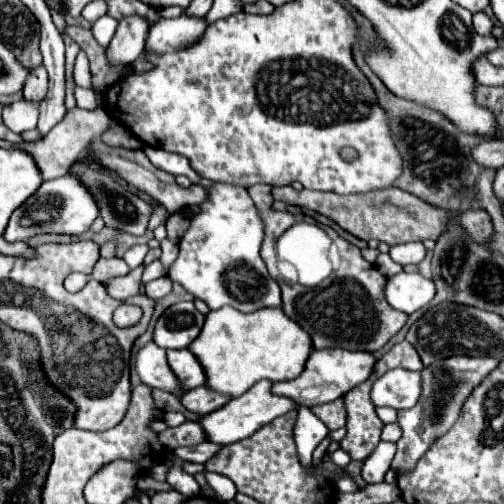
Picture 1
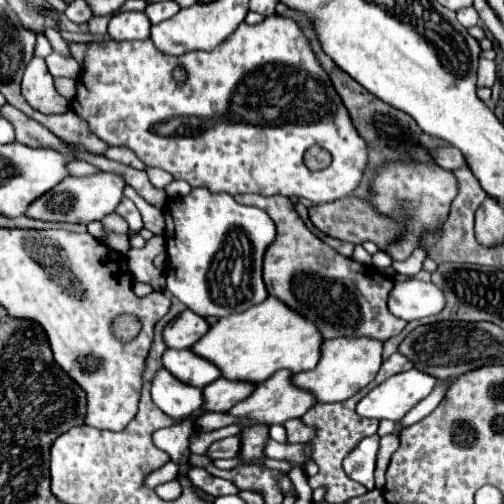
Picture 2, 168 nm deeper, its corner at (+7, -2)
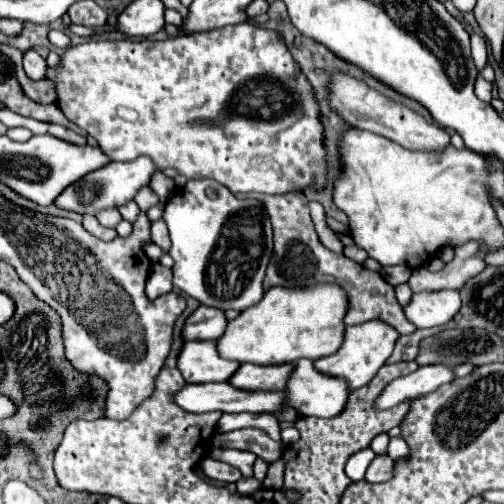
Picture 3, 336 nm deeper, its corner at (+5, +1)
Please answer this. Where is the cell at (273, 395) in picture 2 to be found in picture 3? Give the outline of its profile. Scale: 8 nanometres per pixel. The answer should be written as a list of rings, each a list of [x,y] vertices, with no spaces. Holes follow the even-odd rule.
[[[299,360],[289,382],[287,382],[287,398],[289,404],[303,416],[317,416],[317,418],[335,418],[347,404],[349,396],[349,384],[343,382],[341,378],[333,378],[327,374],[321,374],[315,366],[313,360]]]

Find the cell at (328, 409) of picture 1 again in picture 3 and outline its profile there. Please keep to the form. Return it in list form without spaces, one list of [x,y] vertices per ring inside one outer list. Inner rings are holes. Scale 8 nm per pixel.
[[[277,460],[269,466],[269,472],[263,480],[263,486],[271,488],[271,490],[279,490],[283,486],[283,460]]]

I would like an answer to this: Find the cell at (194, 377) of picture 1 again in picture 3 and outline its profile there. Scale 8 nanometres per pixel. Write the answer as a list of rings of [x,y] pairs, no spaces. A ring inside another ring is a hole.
[[[185,342],[177,360],[177,368],[189,384],[227,382],[241,364],[225,360],[217,352],[217,342]]]

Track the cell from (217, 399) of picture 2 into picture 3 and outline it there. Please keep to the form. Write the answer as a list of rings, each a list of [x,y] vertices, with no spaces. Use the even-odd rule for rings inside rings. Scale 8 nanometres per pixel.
[[[241,364],[235,376],[229,380],[235,388],[243,390],[281,390],[285,388],[295,364],[273,364],[273,366],[259,366],[259,364]]]

